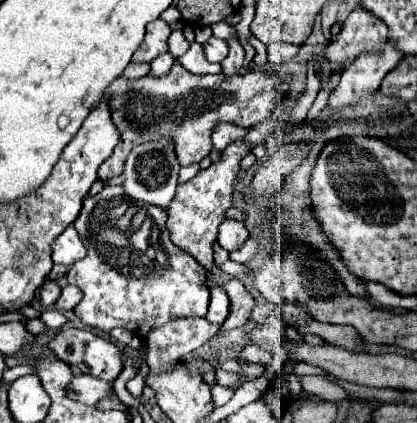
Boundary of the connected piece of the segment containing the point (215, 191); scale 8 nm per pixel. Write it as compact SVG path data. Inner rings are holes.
M244 139L234 141L232 145L228 145L222 151L220 159L214 165L200 171L188 183L178 185L178 193L166 209L168 211L168 231L170 231L172 241L180 249L190 253L208 271L214 265L214 241L218 239L218 227L222 225L222 221L226 221L226 211L230 207L234 207L234 199L232 199L234 179L240 171L242 159L250 153L252 153L252 145L248 145Z

